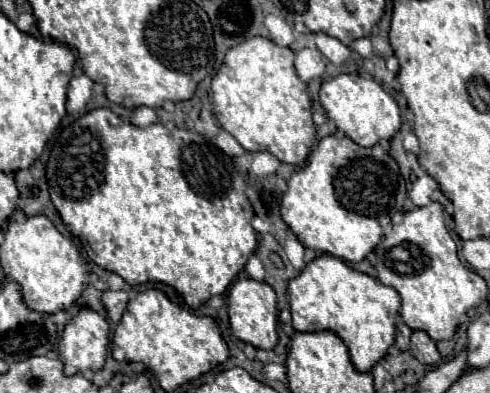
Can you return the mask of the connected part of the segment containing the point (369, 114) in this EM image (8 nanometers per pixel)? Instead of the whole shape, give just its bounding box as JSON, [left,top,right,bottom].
[319,75,403,147]

